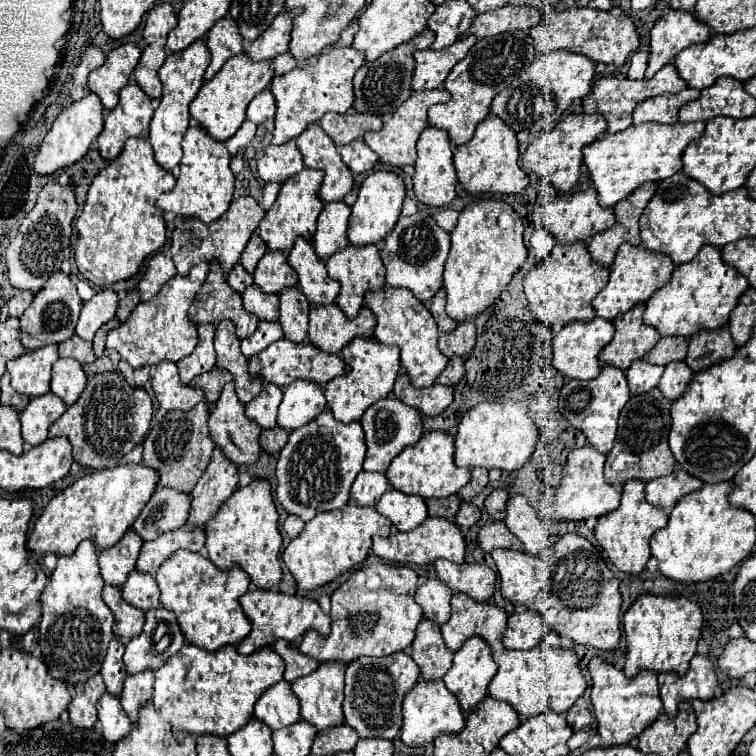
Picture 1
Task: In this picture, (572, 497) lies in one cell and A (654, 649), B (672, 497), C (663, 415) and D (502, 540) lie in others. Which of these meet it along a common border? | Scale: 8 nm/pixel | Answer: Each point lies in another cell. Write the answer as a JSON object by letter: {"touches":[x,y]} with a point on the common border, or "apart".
{"A":"apart","B":"apart","C":{"touches":[605,478]},"D":"apart"}

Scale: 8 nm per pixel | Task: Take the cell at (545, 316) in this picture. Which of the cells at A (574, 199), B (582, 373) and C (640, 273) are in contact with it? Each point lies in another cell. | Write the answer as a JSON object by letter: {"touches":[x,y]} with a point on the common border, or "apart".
{"A":{"touches":[570,243]},"B":{"touches":[580,321]},"C":{"touches":[599,291]}}

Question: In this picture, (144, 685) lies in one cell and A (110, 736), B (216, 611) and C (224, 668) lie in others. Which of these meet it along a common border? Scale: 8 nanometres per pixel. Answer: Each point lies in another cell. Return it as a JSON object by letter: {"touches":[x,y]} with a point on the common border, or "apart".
{"A":{"touches":[124,711]},"B":"apart","C":{"touches":[152,686]}}

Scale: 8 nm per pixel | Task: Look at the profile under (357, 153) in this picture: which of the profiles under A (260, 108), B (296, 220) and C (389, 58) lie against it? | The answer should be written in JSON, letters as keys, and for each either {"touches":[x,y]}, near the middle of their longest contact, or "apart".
{"A":"apart","B":"apart","C":"apart"}

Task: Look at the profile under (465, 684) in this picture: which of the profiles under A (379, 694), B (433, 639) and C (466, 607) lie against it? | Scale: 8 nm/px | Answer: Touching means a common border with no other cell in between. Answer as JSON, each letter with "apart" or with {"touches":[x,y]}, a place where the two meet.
{"A":"apart","B":{"touches":[450,667]},"C":{"touches":[471,638]}}

